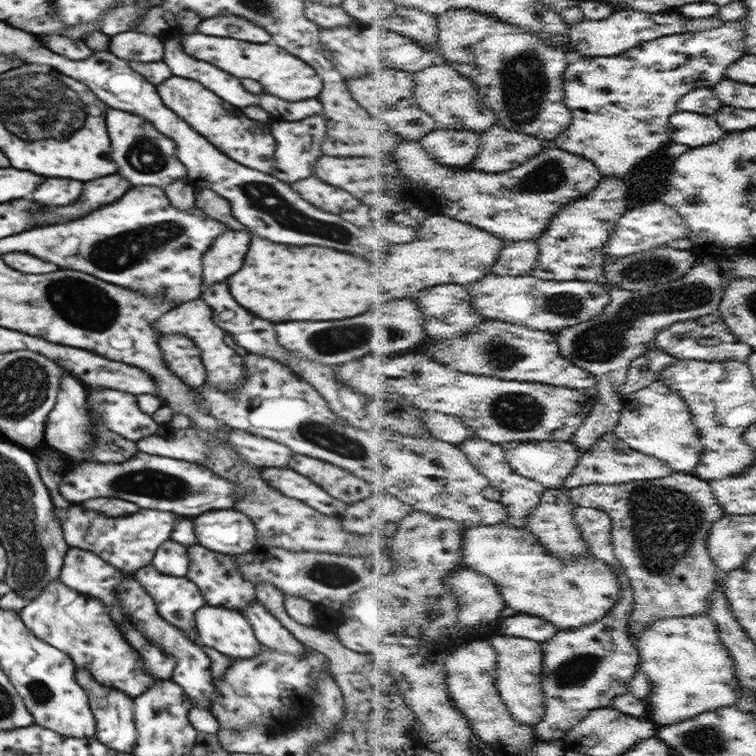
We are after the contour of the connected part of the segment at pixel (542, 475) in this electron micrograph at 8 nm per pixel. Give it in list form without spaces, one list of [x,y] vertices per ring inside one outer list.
[[[574,440],[514,441],[503,445],[507,449],[508,460],[521,475],[543,482],[548,489],[564,486],[578,466],[581,455],[580,448]]]

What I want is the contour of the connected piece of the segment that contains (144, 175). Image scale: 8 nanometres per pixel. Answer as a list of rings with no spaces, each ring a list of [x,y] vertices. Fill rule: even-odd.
[[[108,106],[105,123],[109,138],[112,140],[112,160],[116,162],[120,174],[134,186],[164,188],[166,184],[170,184],[178,178],[188,178],[186,167],[175,156],[175,140],[158,132],[158,129],[149,120]],[[154,148],[158,148],[158,152]]]

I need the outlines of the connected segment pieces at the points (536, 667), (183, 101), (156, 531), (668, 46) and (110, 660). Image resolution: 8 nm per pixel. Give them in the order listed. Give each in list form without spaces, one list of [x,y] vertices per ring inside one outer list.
[[[497,632],[491,635],[490,640],[500,653],[499,687],[504,702],[518,722],[536,727],[548,715],[547,692],[542,682],[547,658],[543,643],[534,639],[502,635]]]
[[[172,75],[162,84],[156,85],[163,103],[171,108],[180,118],[183,118],[196,132],[220,149],[228,158],[253,168],[254,170],[271,174],[275,166],[275,142],[268,128],[262,130],[262,124],[246,122],[240,116],[238,107],[222,100],[215,92],[208,90],[196,80],[188,80]]]
[[[72,506],[68,510],[56,510],[55,517],[64,531],[64,538],[70,547],[81,548],[96,553],[102,560],[123,572],[132,573],[151,563],[157,547],[171,538],[172,529],[179,517],[172,512],[140,510],[126,518],[108,518],[82,506]]]
[[[728,20],[712,31],[664,36],[616,56],[577,57],[567,70],[567,103],[573,112],[573,123],[554,140],[554,145],[593,160],[604,176],[626,176],[642,158],[648,158],[664,144],[670,144],[671,118],[680,110],[679,102],[684,96],[695,88],[714,88],[728,78],[728,68],[736,60],[750,54],[745,43],[747,36],[746,20],[740,20],[740,23]]]
[[[60,580],[43,588],[19,610],[19,615],[36,638],[67,654],[76,669],[85,668],[101,685],[108,685],[134,699],[159,680],[147,671],[140,653],[125,639],[111,617],[111,610],[101,600],[88,598]]]

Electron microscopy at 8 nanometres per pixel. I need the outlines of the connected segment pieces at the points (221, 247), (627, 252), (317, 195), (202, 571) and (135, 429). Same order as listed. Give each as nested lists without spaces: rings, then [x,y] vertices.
[[[226,230],[214,240],[214,246],[202,256],[203,280],[202,293],[206,292],[206,284],[222,282],[234,272],[240,270],[244,256],[248,252],[250,244],[250,234],[248,232],[236,232],[236,230]]]
[[[656,202],[642,208],[634,208],[632,212],[628,212],[628,216],[624,216],[624,220],[620,220],[620,228],[608,242],[606,253],[610,257],[628,257],[665,247],[670,242],[680,242],[682,238],[688,239],[688,236],[690,236],[690,226],[682,213],[670,204]]]
[[[308,177],[290,185],[306,202],[332,214],[350,211],[360,204],[353,194],[339,188],[332,188],[318,178]]]
[[[198,543],[188,546],[187,553],[190,566],[186,577],[200,589],[206,605],[229,607],[230,610],[240,611],[257,600],[256,587],[242,578],[239,566],[235,563],[235,555],[214,552]]]
[[[91,388],[87,406],[101,415],[103,423],[116,434],[136,442],[157,434],[163,425],[139,409],[137,396],[111,388]]]

